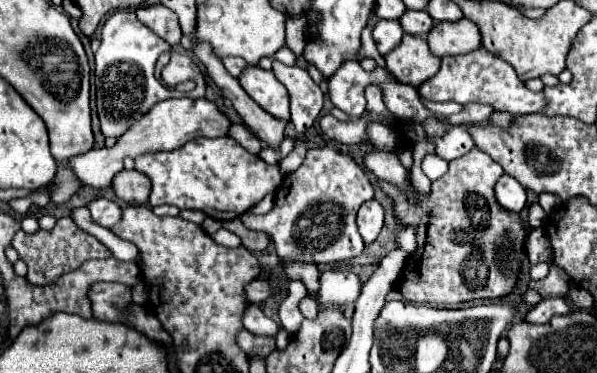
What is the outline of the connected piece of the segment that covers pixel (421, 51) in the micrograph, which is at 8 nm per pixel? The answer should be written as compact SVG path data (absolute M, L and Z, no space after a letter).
M411 34L403 36L401 44L385 56L385 62L399 82L411 84L415 88L421 86L421 82L433 78L433 74L437 74L441 68L441 60L431 54L427 40Z

